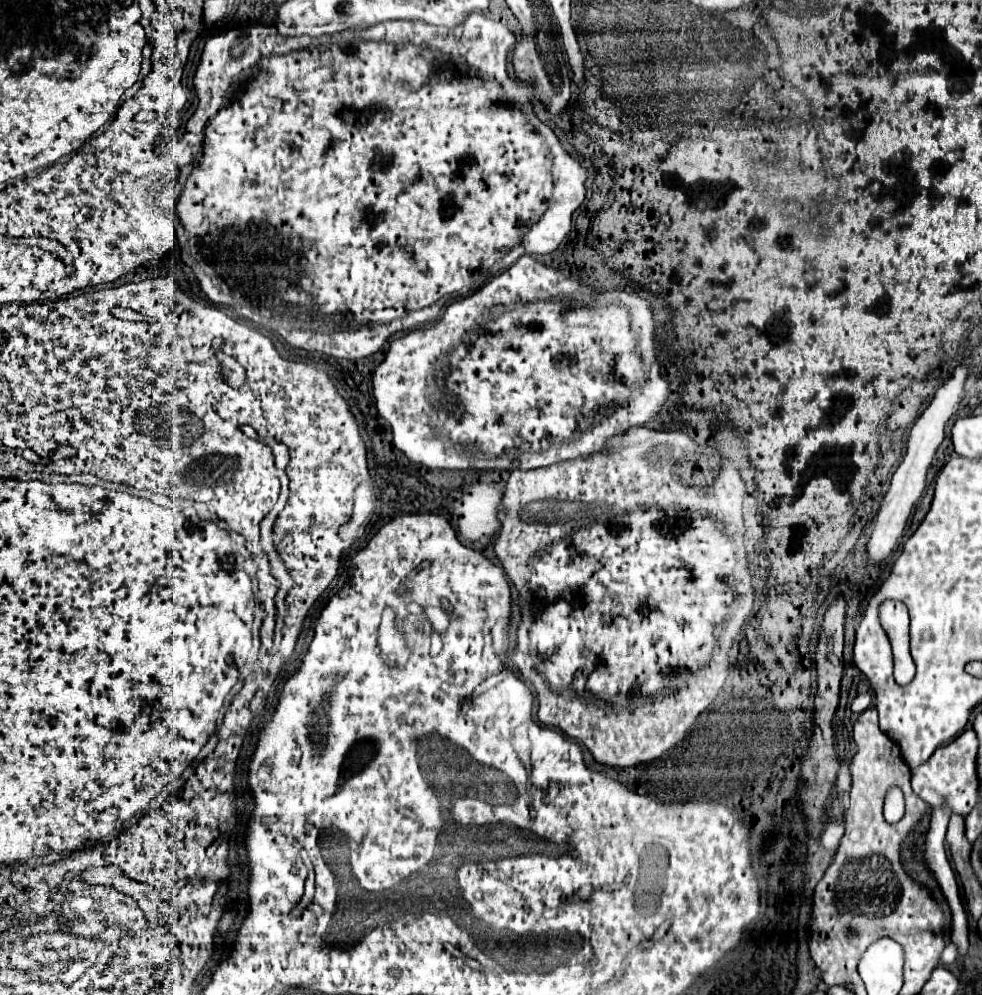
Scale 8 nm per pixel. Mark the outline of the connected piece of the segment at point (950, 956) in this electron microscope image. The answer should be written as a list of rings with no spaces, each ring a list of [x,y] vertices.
[[[950,940],[948,945],[946,945],[942,952],[940,964],[949,966],[956,962],[957,957],[958,957],[957,946]]]

